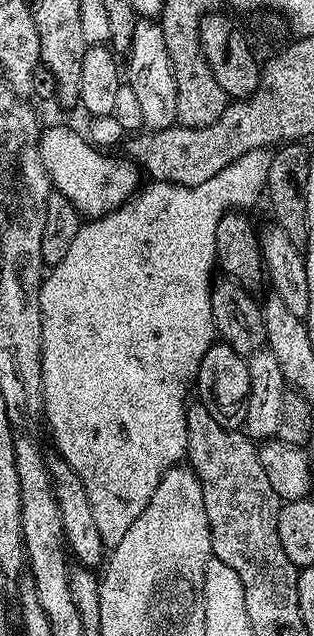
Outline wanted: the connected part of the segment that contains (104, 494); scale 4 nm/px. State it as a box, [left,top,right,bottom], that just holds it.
[38,148,273,549]

